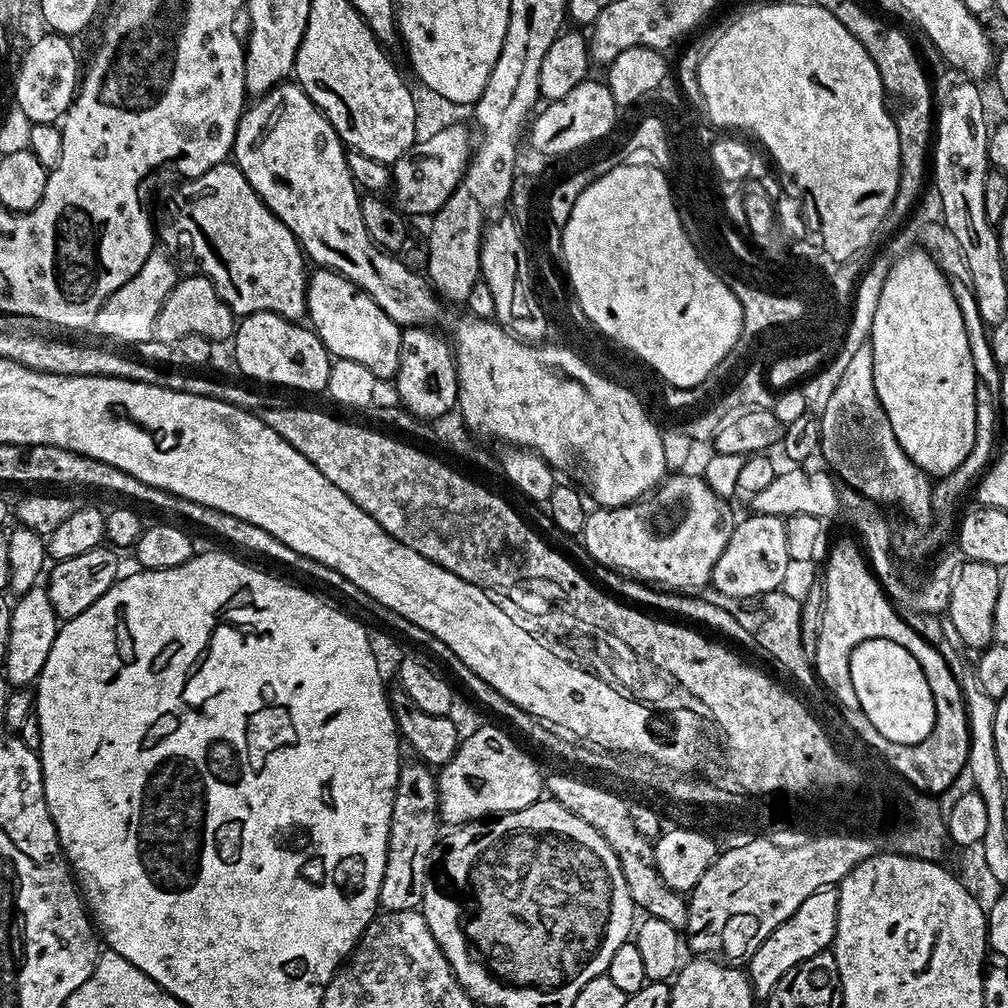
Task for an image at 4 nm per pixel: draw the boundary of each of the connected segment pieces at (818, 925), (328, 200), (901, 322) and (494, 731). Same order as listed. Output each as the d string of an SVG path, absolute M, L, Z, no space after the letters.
M835 887L821 888L819 892L810 894L810 898L806 898L806 902L802 902L802 906L798 906L786 922L777 926L762 946L758 946L746 964L748 981L752 984L752 994L757 1001L767 1001L773 986L782 974L786 974L786 970L798 966L798 962L806 958L814 958L814 954L825 951L835 941L839 897Z
M285 82L278 84L247 105L246 111L238 122L236 141L232 144L231 155L234 162L246 174L246 182L262 198L262 202L275 214L293 234L309 261L321 268L330 268L339 276L344 276L363 295L374 298L395 324L401 326L432 326L435 320L444 316L440 305L441 297L423 275L407 268L393 253L378 247L370 238L366 225L362 222L360 209L361 193L356 179L348 169L348 152L334 126L318 110L318 106L299 84Z
M923 250L905 251L886 274L884 289L874 313L870 341L873 346L874 390L890 425L894 426L898 446L902 446L908 457L929 477L959 473L974 446L978 379L952 281Z
M483 726L461 739L456 753L439 769L436 789L441 821L459 826L532 805L543 795L544 774L502 729Z

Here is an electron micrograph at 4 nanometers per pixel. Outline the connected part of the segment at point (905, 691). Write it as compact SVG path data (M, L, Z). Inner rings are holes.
M867 640L850 654L850 682L854 682L854 694L858 694L859 711L868 720L871 731L880 735L881 741L889 740L895 744L917 744L930 734L934 726L934 699L931 698L930 686L926 674L913 654L896 641Z

